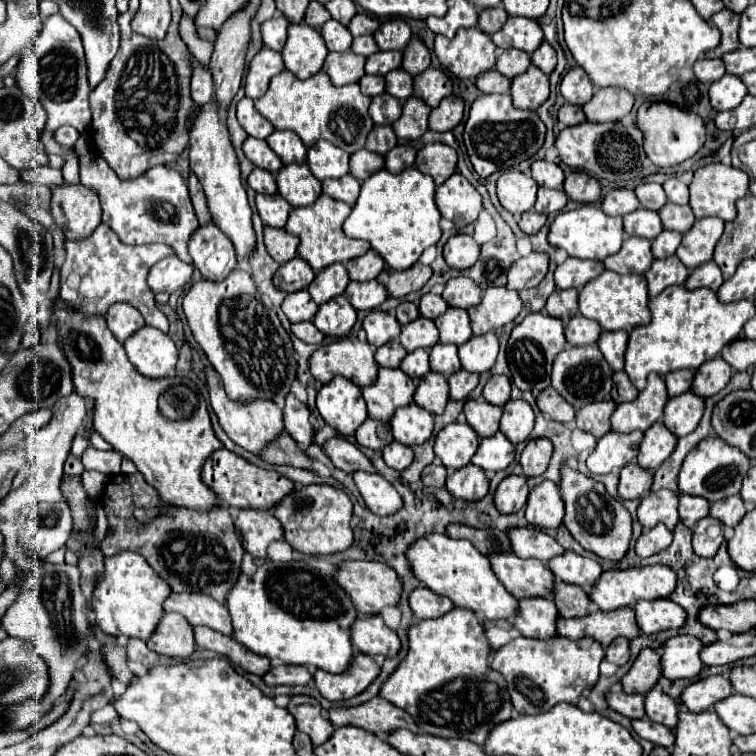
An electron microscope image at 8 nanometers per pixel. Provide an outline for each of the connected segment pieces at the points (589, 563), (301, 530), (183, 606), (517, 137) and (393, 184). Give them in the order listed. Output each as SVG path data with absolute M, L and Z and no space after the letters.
M564 551L556 557L552 557L548 561L548 567L552 569L556 579L580 585L580 589L584 589L584 591L590 591L602 573L602 567L598 561L576 555L572 551Z
M300 485L288 493L282 501L276 503L272 509L274 517L282 523L284 539L300 553L308 555L322 555L322 553L336 553L350 547L354 535L350 527L352 519L352 501L342 489L332 485Z
M170 593L162 607L164 611L184 615L190 625L204 625L228 635L232 633L228 609L204 593Z
M480 95L470 107L470 115L464 127L464 145L474 171L486 179L494 171L506 171L520 161L530 159L544 143L546 127L536 111L522 111L512 105L512 97L506 95Z
M416 167L412 169L404 169L404 173L388 173L388 169L382 169L380 173L374 173L370 179L366 179L362 183L360 189L360 197L356 201L356 205L352 207L352 213L348 215L348 219L344 221L344 233L350 239L364 239L372 245L374 251L378 251L382 255L382 259L394 269L394 271L404 271L408 267L412 267L418 257L422 255L422 251L430 245L436 245L440 239L440 211L434 203L434 191L436 185L432 181L432 177L420 173Z

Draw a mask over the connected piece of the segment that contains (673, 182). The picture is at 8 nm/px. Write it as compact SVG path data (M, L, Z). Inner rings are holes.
M670 177L664 183L664 191L668 195L668 201L676 205L686 205L688 203L688 185L682 183L678 177Z

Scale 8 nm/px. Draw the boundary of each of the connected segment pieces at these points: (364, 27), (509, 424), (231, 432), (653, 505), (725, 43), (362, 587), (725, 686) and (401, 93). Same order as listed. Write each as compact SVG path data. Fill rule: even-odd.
M358 13L358 15L350 21L348 29L350 29L350 33L352 33L354 37L360 37L360 35L372 35L372 33L378 29L378 21L376 21L374 17L370 17L370 15Z
M518 399L518 401L508 401L502 409L504 409L504 413L500 419L500 431L514 445L520 441L526 441L534 427L532 407L524 399Z
M206 367L206 381L208 381L208 393L210 393L210 405L218 417L218 423L220 427L226 431L226 435L238 443L240 447L248 449L250 453L258 455L260 449L272 441L274 437L278 437L280 431L284 431L284 425L282 425L282 409L268 401L268 399L252 399L252 401L234 401L226 395L224 387L222 387L222 381L220 381L220 375L212 369L212 367Z
M670 489L650 491L638 505L638 521L644 529L652 529L658 523L664 523L668 529L674 529L678 519L678 495Z
M722 9L718 11L716 15L712 15L712 23L720 29L722 33L722 41L716 49L708 51L706 57L708 59L714 59L714 57L722 57L724 53L728 51L736 51L740 47L738 43L738 21L740 21L740 15L728 11L728 9Z
M342 561L334 571L334 581L348 593L358 613L376 615L386 605L396 605L402 593L402 583L386 563L380 561Z
M712 675L712 677L704 677L704 679L696 681L696 683L690 683L682 691L680 699L690 711L700 713L700 711L712 707L716 701L728 697L730 693L732 693L730 681L726 677L722 677L722 675Z
M404 69L390 71L386 75L386 93L400 101L406 101L412 95L412 75L406 73Z

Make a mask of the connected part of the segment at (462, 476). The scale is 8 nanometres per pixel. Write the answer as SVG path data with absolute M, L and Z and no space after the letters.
M466 465L446 479L446 489L452 497L464 501L480 501L488 493L488 477L476 465Z

